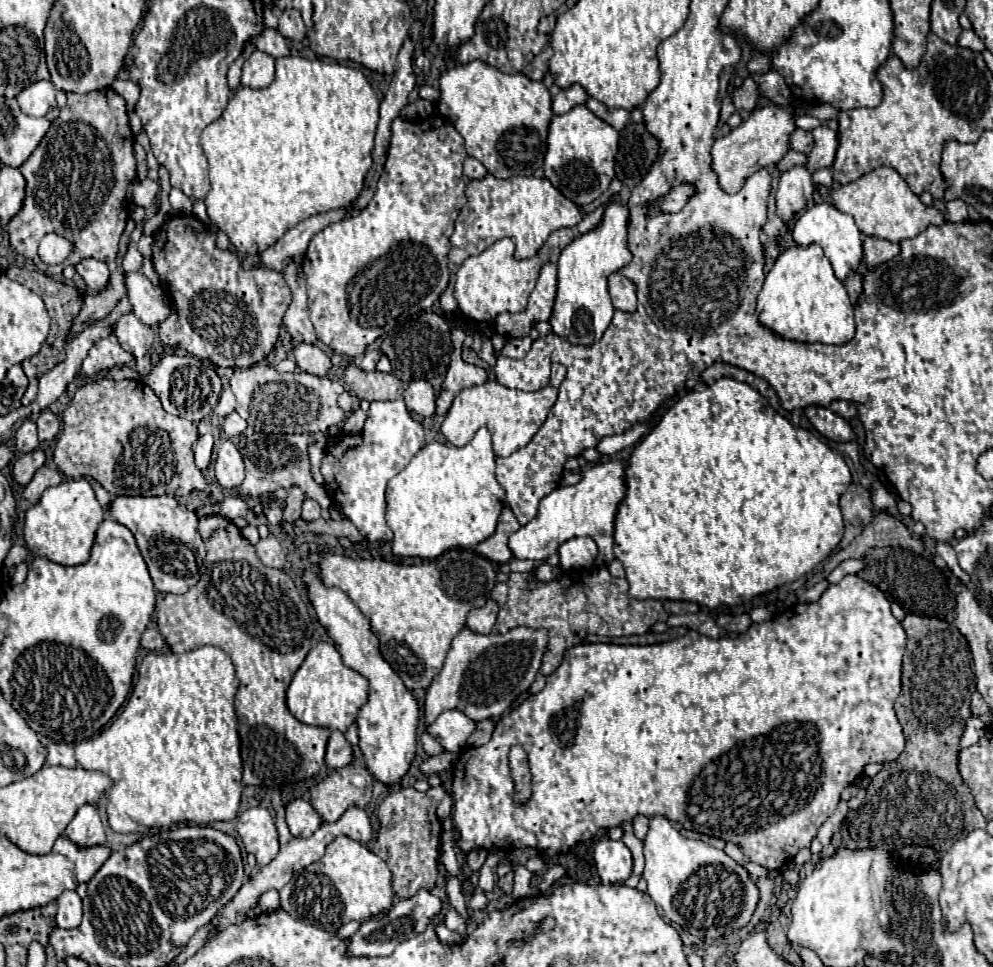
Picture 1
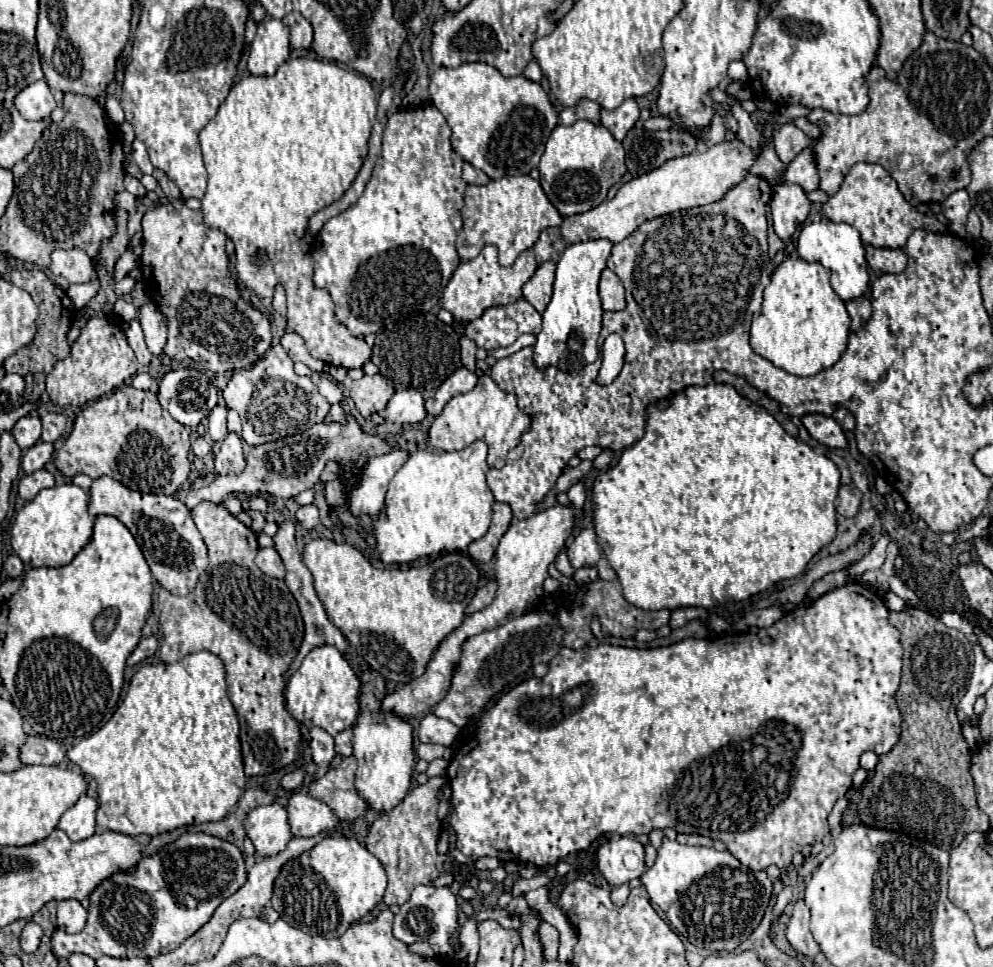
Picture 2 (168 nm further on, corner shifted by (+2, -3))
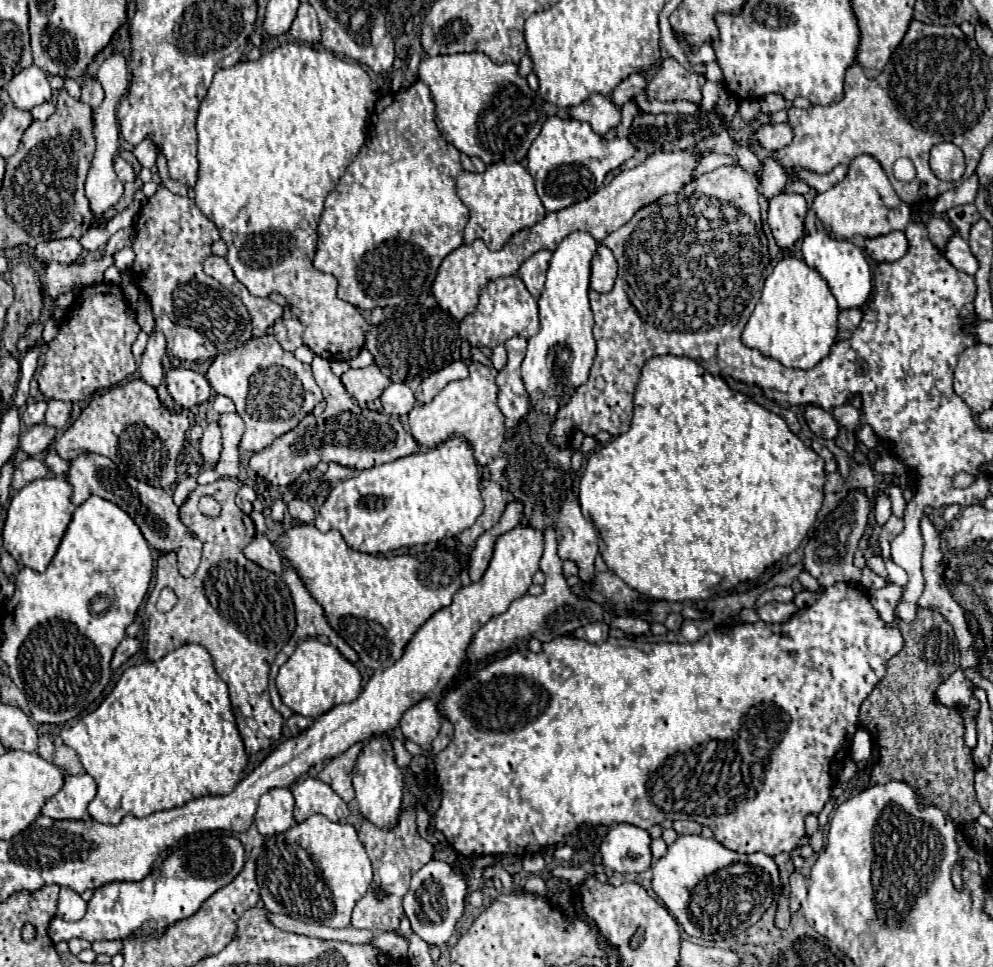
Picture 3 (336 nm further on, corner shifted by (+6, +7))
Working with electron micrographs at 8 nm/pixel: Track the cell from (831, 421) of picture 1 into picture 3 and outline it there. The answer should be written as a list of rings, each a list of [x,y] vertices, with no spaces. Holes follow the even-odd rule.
[[[810,405],[810,407],[806,407],[804,417],[806,417],[806,423],[808,423],[810,431],[814,431],[818,437],[836,439],[836,435],[838,435],[838,423],[836,423],[832,413],[824,411],[822,407]]]

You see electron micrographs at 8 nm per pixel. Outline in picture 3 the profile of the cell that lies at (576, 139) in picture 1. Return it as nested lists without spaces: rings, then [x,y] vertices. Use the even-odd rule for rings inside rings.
[[[548,117],[540,135],[528,149],[528,173],[534,177],[536,193],[546,211],[560,211],[576,201],[590,197],[602,187],[604,177],[628,161],[636,153],[636,147],[628,139],[604,141],[596,135],[588,123],[564,121],[560,117]]]

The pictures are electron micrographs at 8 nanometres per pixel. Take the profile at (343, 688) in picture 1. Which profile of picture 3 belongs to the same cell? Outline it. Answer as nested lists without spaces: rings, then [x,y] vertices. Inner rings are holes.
[[[312,639],[300,643],[276,675],[276,689],[282,697],[282,703],[288,705],[294,713],[312,719],[330,711],[334,705],[354,701],[360,695],[360,683],[362,677],[358,669],[348,659],[340,657],[338,649]]]

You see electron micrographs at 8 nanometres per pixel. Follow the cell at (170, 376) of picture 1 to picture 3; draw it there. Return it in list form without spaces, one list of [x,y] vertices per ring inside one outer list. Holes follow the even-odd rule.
[[[190,369],[168,371],[166,387],[168,387],[172,399],[184,409],[200,405],[210,397],[210,385],[208,385],[206,377],[196,371],[190,371]]]

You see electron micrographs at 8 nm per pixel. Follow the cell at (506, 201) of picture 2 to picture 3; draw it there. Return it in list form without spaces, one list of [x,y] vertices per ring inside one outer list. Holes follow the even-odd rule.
[[[492,163],[484,173],[464,171],[456,183],[458,197],[470,209],[470,221],[464,229],[464,243],[472,245],[476,239],[482,239],[490,251],[500,249],[512,233],[532,227],[546,215],[542,201],[536,195],[534,181],[530,173],[520,163]]]

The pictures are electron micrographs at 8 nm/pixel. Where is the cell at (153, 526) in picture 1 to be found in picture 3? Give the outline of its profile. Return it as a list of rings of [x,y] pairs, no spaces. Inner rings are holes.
[[[84,453],[72,459],[70,469],[66,473],[66,481],[72,485],[70,501],[74,505],[82,505],[90,495],[98,495],[98,497],[104,497],[120,505],[136,521],[136,525],[140,525],[140,531],[144,533],[144,539],[150,543],[150,547],[154,547],[160,553],[170,553],[170,551],[178,553],[180,575],[190,577],[196,571],[200,563],[200,555],[202,555],[200,541],[196,541],[196,537],[192,537],[192,533],[184,529],[178,517],[178,507],[174,505],[170,493],[166,493],[164,489],[146,485],[134,477],[118,473],[114,461],[110,461],[108,457],[96,455],[96,453]]]

